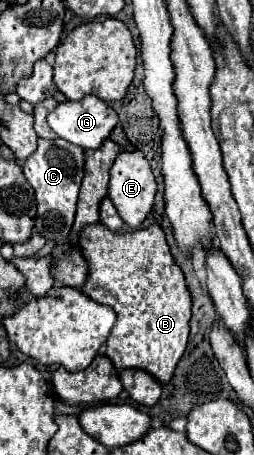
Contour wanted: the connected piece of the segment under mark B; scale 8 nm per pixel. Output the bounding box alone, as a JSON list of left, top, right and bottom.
[78,224,192,384]

